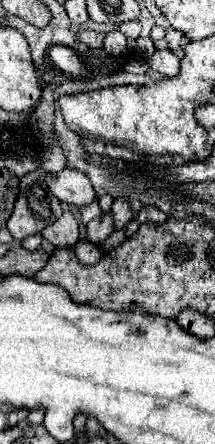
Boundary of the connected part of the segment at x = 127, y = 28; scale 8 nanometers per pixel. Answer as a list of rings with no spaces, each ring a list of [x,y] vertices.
[[[123,22],[117,26],[119,32],[123,32],[127,38],[139,38],[141,34],[141,22]]]

